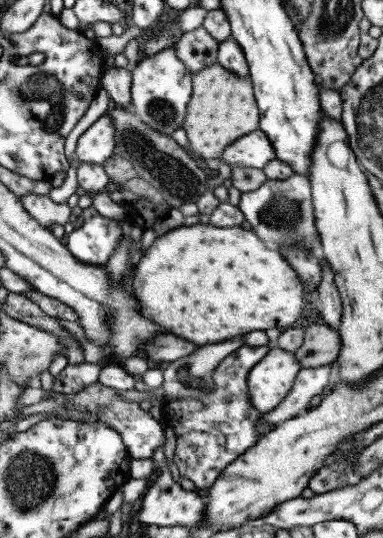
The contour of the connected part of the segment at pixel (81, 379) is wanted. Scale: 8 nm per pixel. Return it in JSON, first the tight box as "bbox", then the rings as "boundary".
{"bbox":[53,363,100,394],"boundary":[[[86,363],[77,365],[67,365],[54,380],[53,390],[64,394],[73,394],[83,387],[98,382],[100,375],[100,365]]]}

